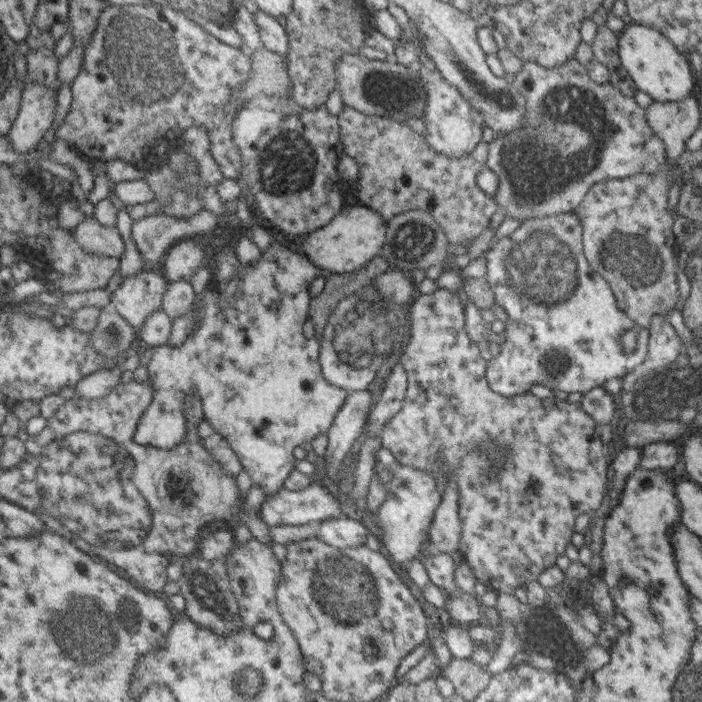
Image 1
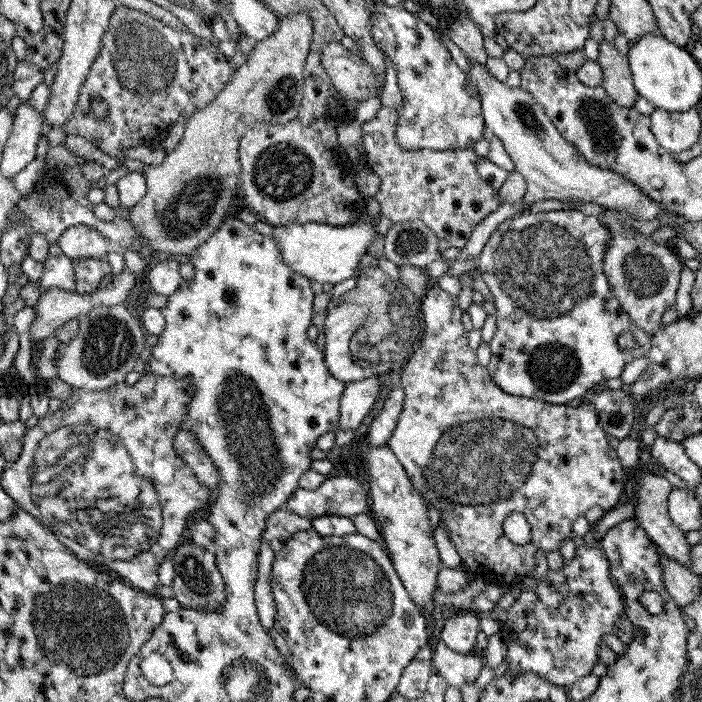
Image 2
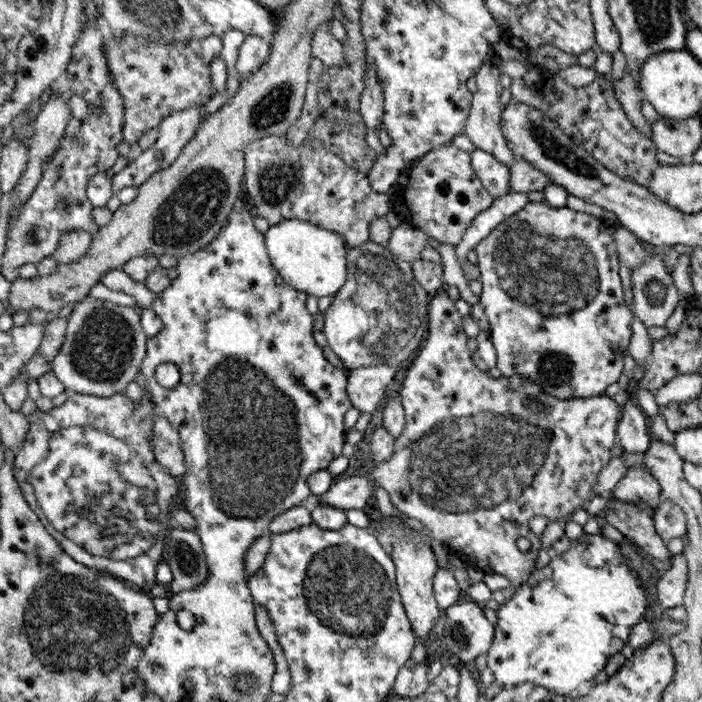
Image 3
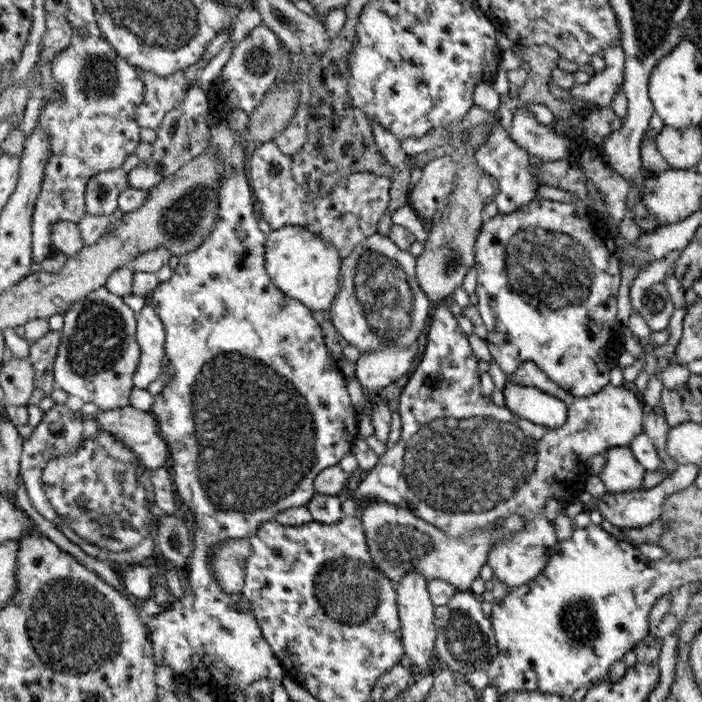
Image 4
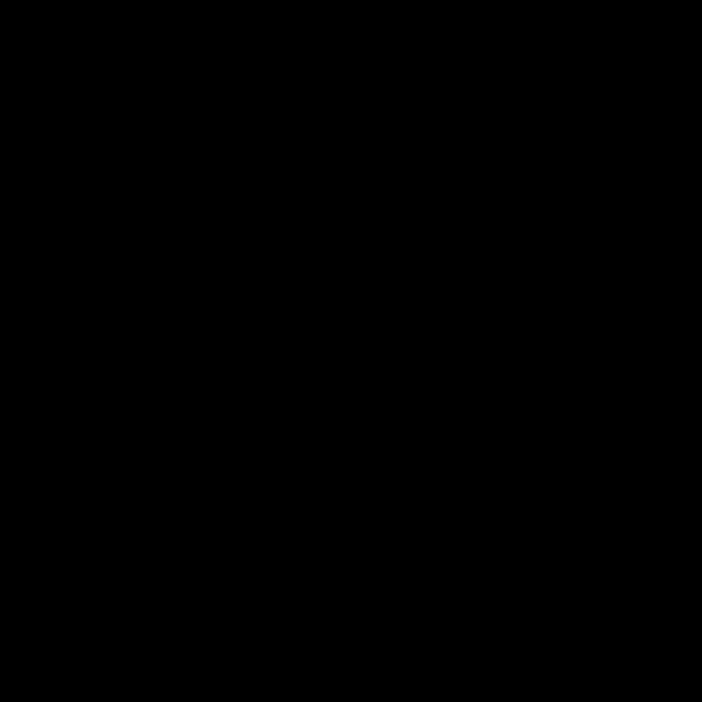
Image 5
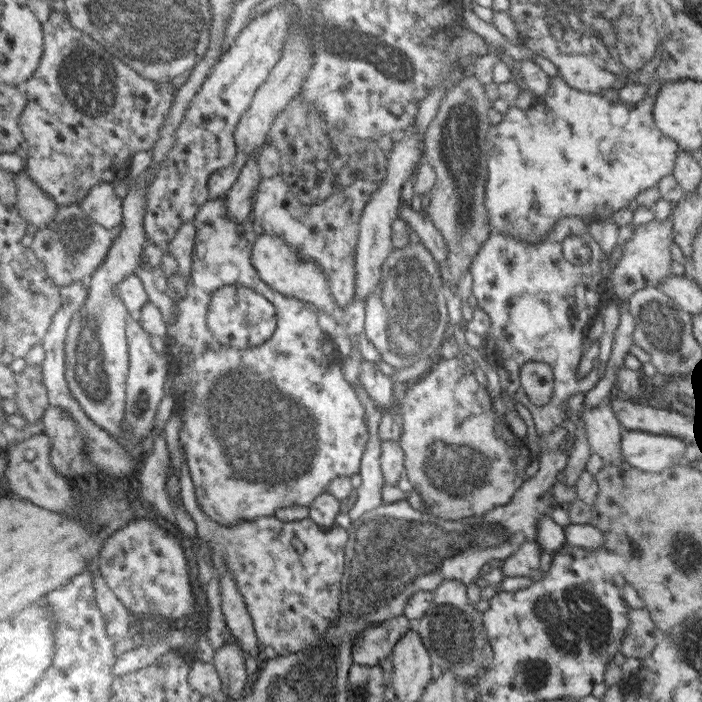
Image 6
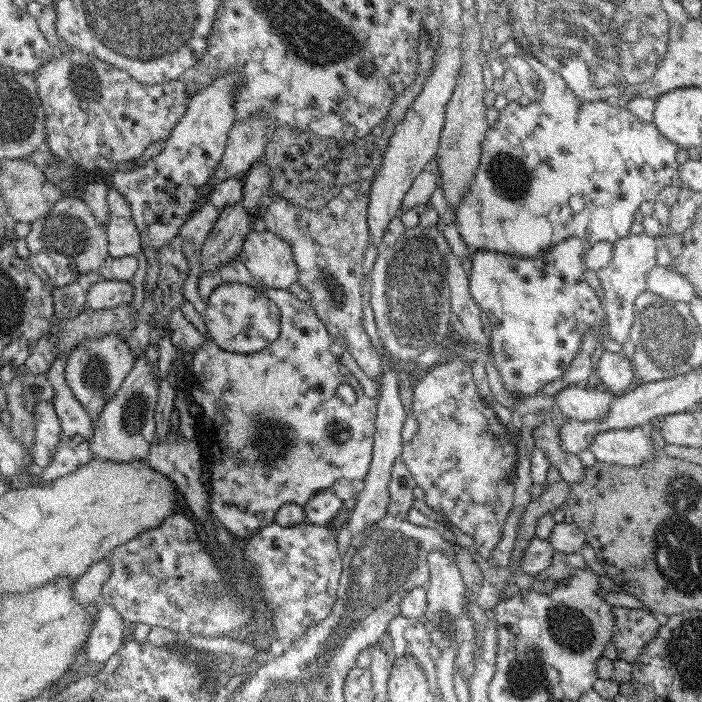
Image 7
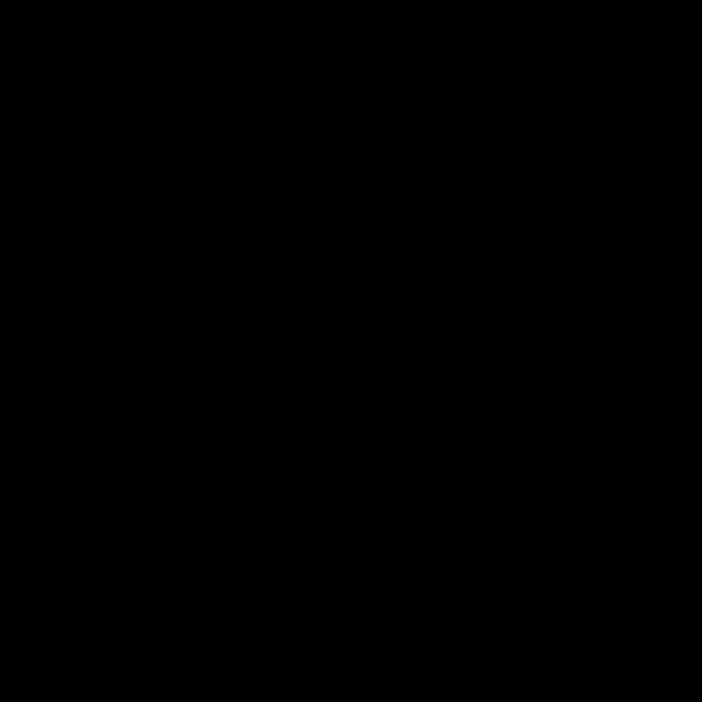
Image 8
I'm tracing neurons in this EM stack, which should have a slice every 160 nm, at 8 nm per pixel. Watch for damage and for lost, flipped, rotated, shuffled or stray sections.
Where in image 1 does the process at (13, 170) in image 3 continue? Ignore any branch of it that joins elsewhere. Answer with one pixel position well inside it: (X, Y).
(38, 111)

